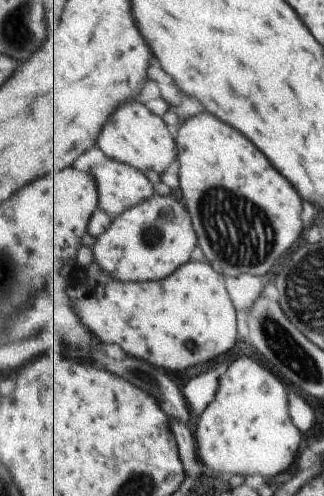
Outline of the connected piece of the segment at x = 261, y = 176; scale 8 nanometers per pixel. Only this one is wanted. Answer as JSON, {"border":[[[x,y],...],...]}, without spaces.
{"border":[[[193,114],[183,119],[177,131],[176,142],[178,145],[178,161],[180,164],[178,169],[180,189],[187,210],[191,208],[190,214],[194,221],[194,228],[199,234],[199,246],[203,248],[203,252],[205,252],[205,256],[207,256],[205,260],[211,262],[211,264],[215,264],[215,268],[217,268],[217,264],[219,264],[221,272],[223,272],[223,274],[229,274],[229,276],[239,276],[239,274],[245,274],[245,272],[257,274],[257,276],[265,276],[265,274],[281,260],[281,256],[295,246],[295,242],[297,242],[297,240],[301,238],[301,234],[303,234],[303,220],[301,220],[303,200],[301,200],[299,192],[297,192],[295,186],[269,162],[269,158],[267,158],[249,138],[245,138],[239,130],[235,130],[235,128],[231,128],[229,124],[225,124],[225,122],[221,122],[219,118],[215,118],[213,114],[199,114],[199,116]]]}

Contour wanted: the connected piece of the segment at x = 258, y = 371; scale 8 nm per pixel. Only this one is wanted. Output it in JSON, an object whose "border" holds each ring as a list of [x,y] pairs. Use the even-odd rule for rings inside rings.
{"border":[[[237,358],[220,376],[215,400],[195,418],[198,459],[214,475],[259,475],[264,480],[291,468],[303,434],[289,416],[289,394],[283,380],[253,358]]]}

